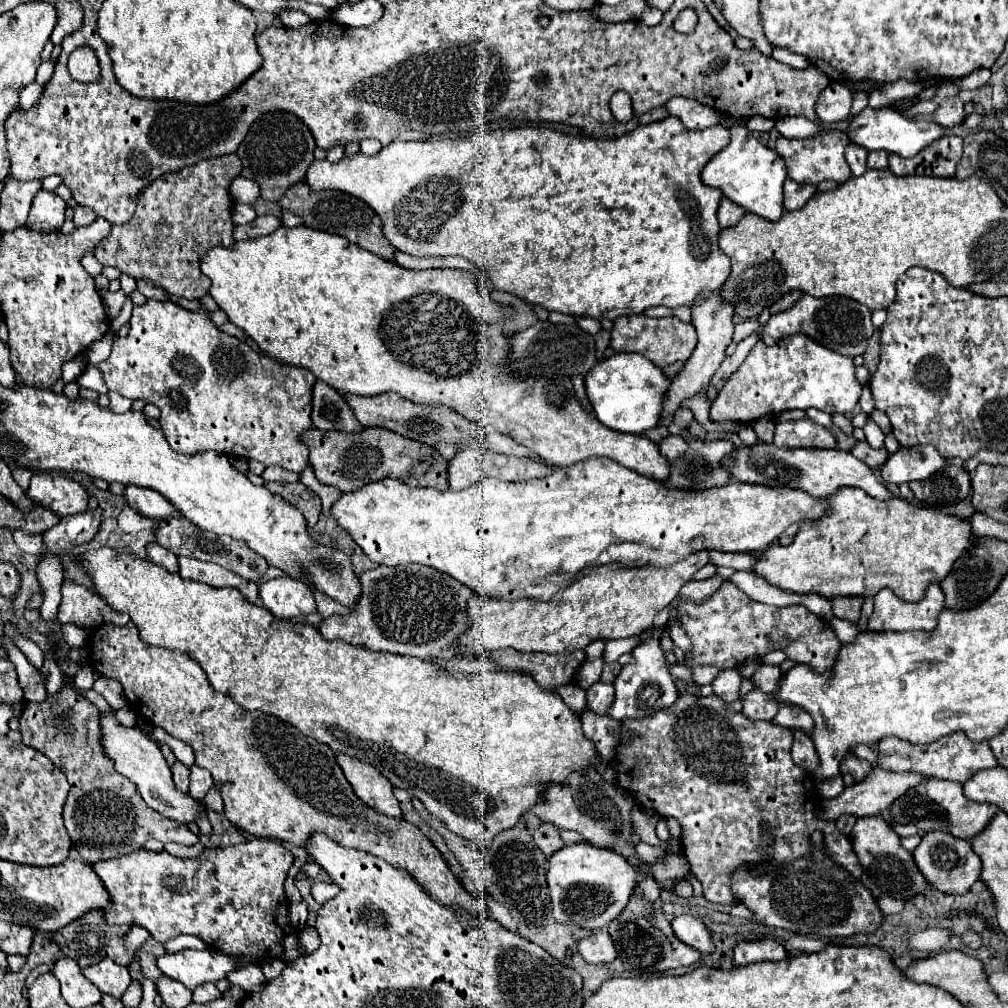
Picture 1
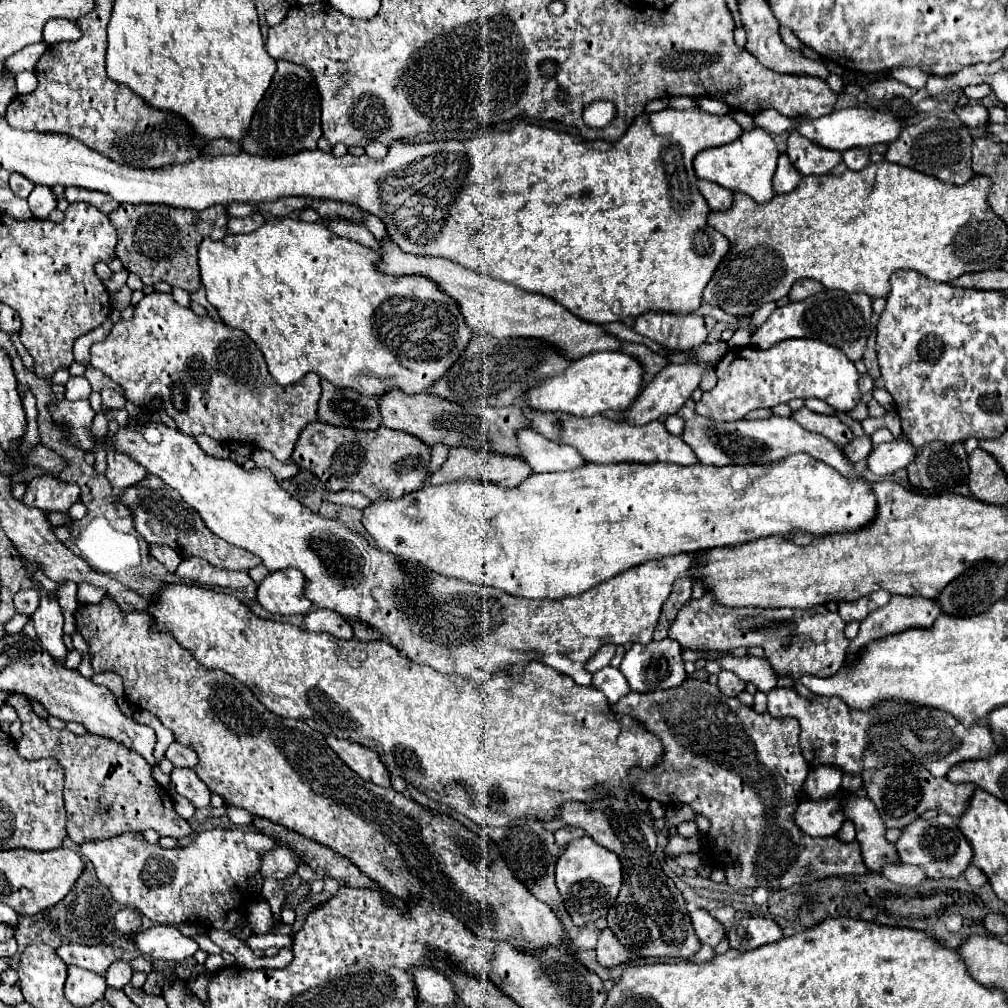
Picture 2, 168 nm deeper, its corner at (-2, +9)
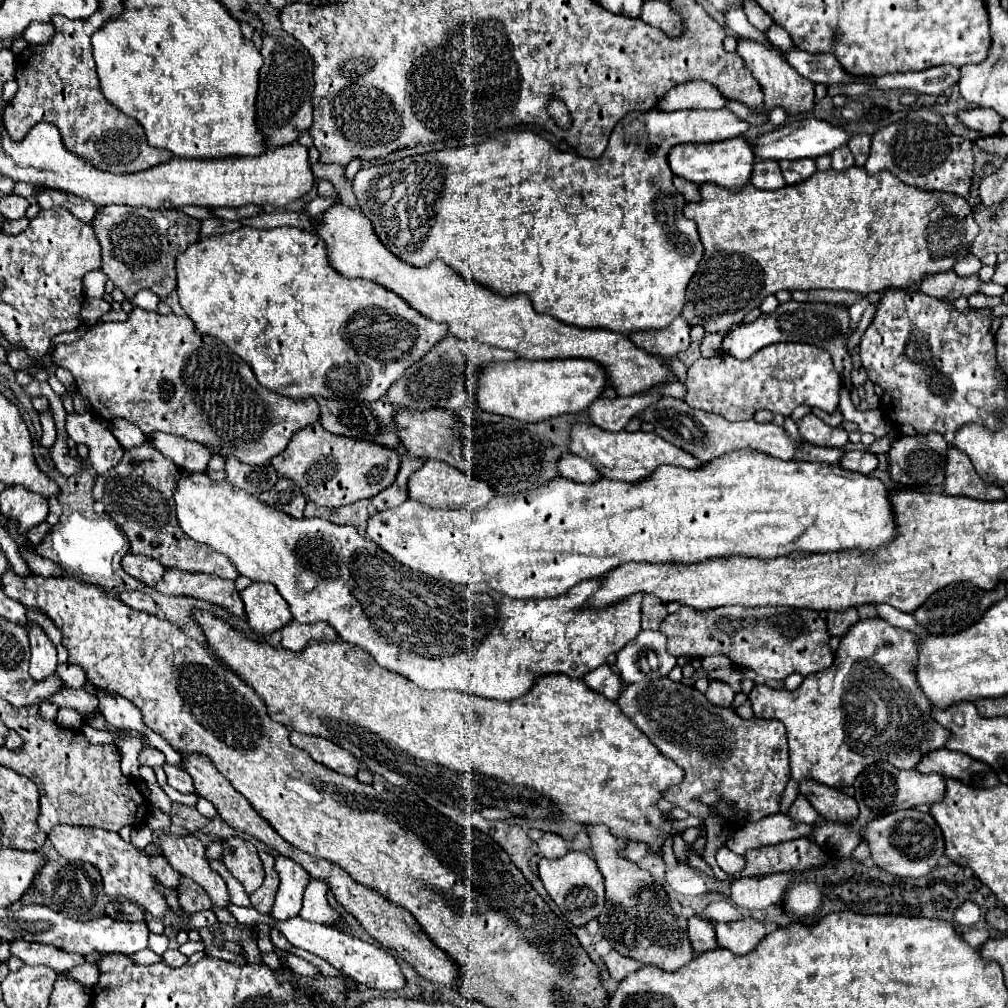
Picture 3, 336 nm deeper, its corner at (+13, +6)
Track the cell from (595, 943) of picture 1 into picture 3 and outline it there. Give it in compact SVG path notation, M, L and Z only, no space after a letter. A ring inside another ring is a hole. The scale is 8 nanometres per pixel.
M611 950L603 960L605 960L605 966L607 966L611 978L615 978L617 982L625 980L629 974L633 974L641 968L639 962L635 962L633 958L625 958L625 956L617 954L615 950Z

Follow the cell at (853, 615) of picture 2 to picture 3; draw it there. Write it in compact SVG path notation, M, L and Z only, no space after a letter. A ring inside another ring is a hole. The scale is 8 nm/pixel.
M849 608L849 610L843 610L843 612L829 612L827 614L829 634L841 638L841 636L847 634L847 628L851 624L855 624L857 620L859 620L859 616L857 616L857 610L855 608Z

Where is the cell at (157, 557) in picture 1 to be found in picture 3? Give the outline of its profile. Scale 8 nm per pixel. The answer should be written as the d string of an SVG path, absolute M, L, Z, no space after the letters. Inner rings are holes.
M127 554L123 558L123 570L133 576L135 580L147 584L147 586L155 586L163 572L165 572L165 566L161 566L157 560L151 560L147 556L141 556L141 554Z

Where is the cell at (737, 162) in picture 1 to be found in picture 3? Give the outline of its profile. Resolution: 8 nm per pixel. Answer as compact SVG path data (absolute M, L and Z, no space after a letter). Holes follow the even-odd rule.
M731 138L731 140L723 140L723 142L709 142L709 144L681 144L681 146L673 146L669 150L669 166L673 170L675 176L681 176L689 182L695 184L703 184L703 182L713 182L721 188L727 190L739 190L743 188L749 178L751 178L751 170L755 164L755 156L751 146L747 144L745 138Z

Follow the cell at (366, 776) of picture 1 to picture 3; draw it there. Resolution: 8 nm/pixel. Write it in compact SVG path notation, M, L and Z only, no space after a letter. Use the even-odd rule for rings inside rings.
M295 730L289 732L289 740L297 748L309 752L309 756L315 762L321 762L321 764L329 766L331 770L335 770L339 774L355 776L357 770L359 770L359 760L353 758L351 752L345 752L343 748L333 744L331 740L325 740L325 738L319 738L319 736L307 736L307 734L301 734L301 732L295 732Z

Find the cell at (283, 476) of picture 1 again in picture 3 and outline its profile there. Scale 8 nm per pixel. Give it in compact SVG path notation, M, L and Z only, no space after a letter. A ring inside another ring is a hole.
M227 458L225 474L227 474L225 480L229 484L233 484L235 488L245 490L253 496L259 496L261 492L267 492L279 480L279 476L277 476L277 472L271 464L249 466L249 464L243 464L235 458Z

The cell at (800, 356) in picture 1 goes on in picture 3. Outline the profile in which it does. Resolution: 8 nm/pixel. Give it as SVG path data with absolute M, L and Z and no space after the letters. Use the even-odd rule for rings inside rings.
M779 342L779 344L765 346L747 360L737 360L729 354L717 354L713 358L699 358L689 368L685 384L689 388L685 396L685 402L689 406L719 414L725 420L751 420L757 410L769 410L773 414L789 416L801 404L817 406L831 414L839 406L839 390L841 390L841 378L833 366L831 354L823 348L817 348L811 344L797 344L797 342Z

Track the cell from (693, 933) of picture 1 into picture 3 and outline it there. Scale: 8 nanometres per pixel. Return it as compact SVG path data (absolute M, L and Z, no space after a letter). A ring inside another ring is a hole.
M691 916L689 918L689 940L693 944L693 950L697 954L709 952L717 948L717 940L715 940L715 924L707 918L701 916Z

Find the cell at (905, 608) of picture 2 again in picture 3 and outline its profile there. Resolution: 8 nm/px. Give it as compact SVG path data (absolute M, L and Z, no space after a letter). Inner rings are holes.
M881 618L859 620L841 638L835 662L827 670L807 676L797 690L773 690L767 684L755 684L749 694L753 714L757 718L779 720L787 728L790 775L795 781L815 778L833 788L847 788L873 762L889 762L909 770L915 768L921 754L945 746L949 730L933 722L929 700L917 684L917 642L919 638L913 632L895 628Z

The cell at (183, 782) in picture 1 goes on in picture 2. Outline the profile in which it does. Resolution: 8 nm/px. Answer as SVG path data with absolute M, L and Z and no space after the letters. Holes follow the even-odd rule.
M174 769L170 775L176 793L180 793L182 797L186 797L196 809L202 809L206 805L210 805L210 791L204 785L204 781L200 781L200 777L196 777L196 773L192 769Z

